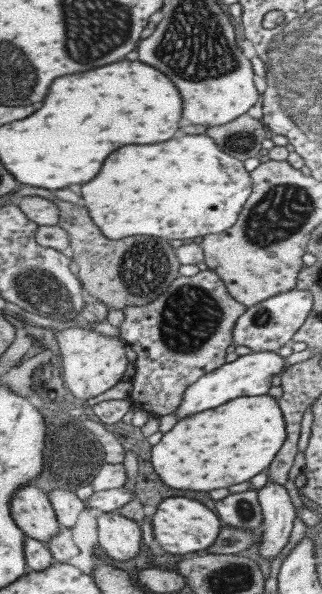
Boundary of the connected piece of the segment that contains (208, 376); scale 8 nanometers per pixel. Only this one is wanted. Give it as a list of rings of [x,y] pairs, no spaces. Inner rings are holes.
[[[253,352],[237,357],[234,361],[224,363],[218,368],[204,373],[193,382],[182,393],[181,401],[173,410],[176,418],[182,420],[184,416],[208,410],[208,408],[216,408],[228,400],[238,398],[239,396],[258,396],[266,394],[270,388],[270,379],[272,376],[280,374],[280,370],[285,368],[285,360],[278,352]]]

